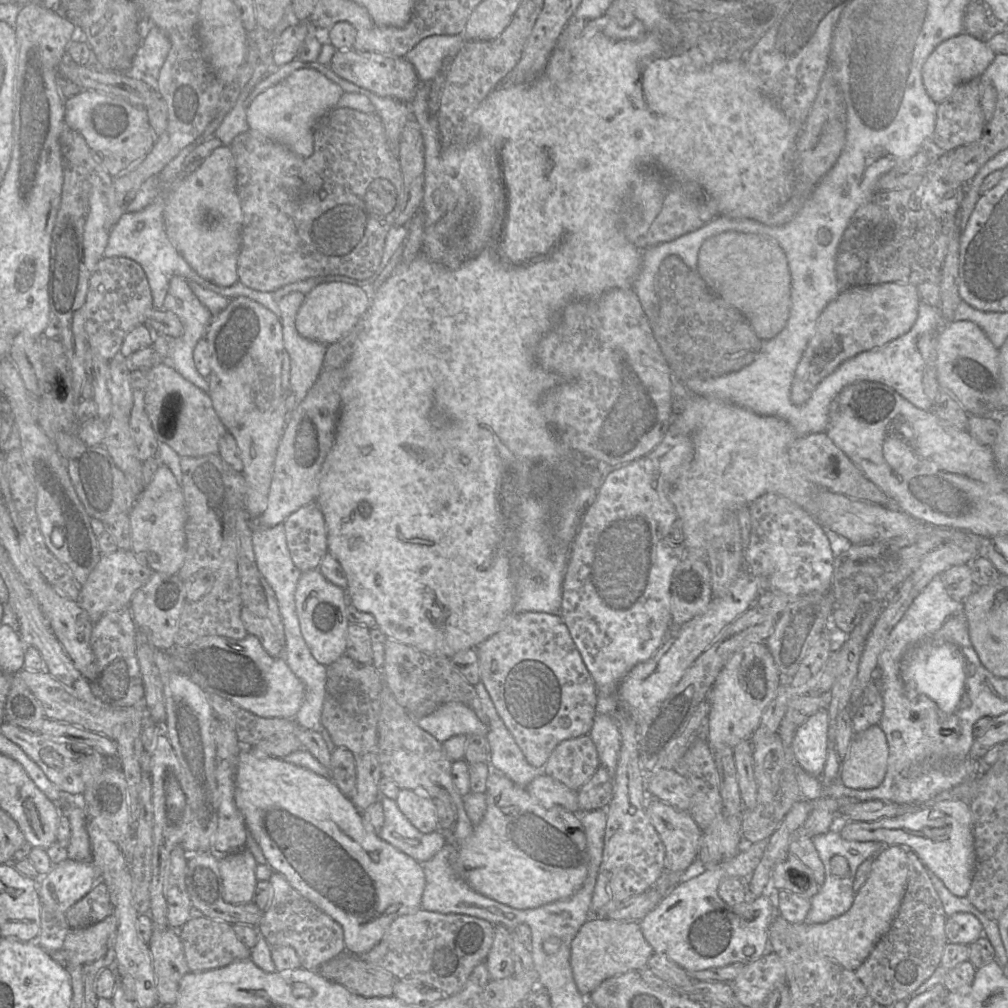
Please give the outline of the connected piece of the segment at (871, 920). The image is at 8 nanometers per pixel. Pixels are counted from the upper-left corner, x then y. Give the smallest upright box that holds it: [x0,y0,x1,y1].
[787,845,907,971]

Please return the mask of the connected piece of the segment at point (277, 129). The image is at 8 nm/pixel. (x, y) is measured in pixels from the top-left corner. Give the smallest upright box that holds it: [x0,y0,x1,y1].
[246,68,342,157]

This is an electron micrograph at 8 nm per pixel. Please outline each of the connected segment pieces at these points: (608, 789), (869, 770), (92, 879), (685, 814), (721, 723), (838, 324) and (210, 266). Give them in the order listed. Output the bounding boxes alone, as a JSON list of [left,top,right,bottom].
[[577,767,614,812],[839,724,889,790],[38,858,99,913],[645,798,702,871],[707,642,782,750],[791,283,920,405],[164,146,243,287]]

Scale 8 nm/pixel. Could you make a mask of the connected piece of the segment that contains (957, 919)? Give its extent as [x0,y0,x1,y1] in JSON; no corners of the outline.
[945,912,983,945]

